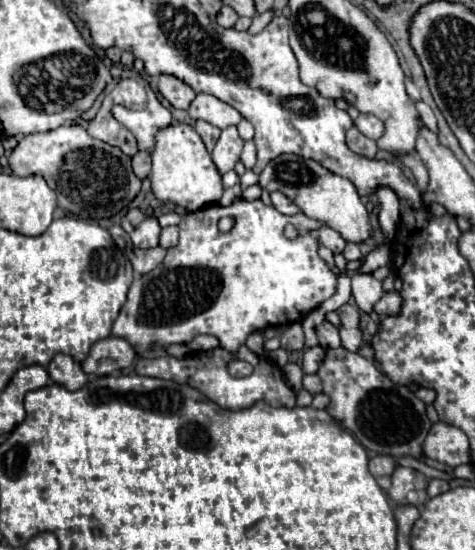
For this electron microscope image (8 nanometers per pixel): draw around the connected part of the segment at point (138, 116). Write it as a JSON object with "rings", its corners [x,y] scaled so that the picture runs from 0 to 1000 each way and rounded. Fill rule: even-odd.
{"rings":[[[309,149],[301,156],[314,167],[314,189],[305,200],[272,200],[272,196],[238,196],[238,211],[246,222],[255,222],[280,247],[288,251],[293,273],[318,273],[322,269],[322,247],[331,236],[352,233],[360,225],[360,204],[331,182],[326,167],[314,160]]]}

